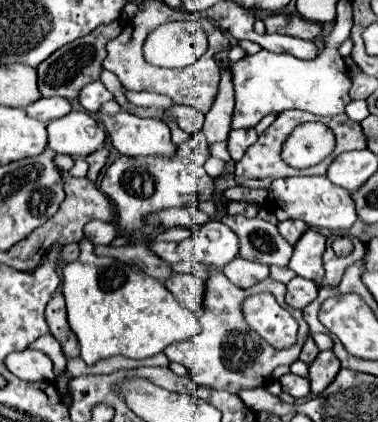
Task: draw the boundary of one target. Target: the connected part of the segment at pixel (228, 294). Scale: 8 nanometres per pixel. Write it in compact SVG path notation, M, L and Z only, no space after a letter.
M208 266L210 276L206 278L206 292L204 292L204 316L202 316L202 332L194 338L186 338L180 340L178 344L170 344L170 348L166 348L166 356L170 362L178 362L184 364L190 372L190 376L202 384L202 386L212 386L212 388L220 388L220 390L228 390L228 392L238 392L240 388L252 388L252 386L262 386L270 380L272 370L280 364L292 364L298 360L298 354L302 350L302 344L308 338L308 324L302 318L300 310L294 310L288 306L288 312L294 316L294 320L300 324L300 338L296 342L296 346L292 346L290 350L276 350L272 346L268 346L260 336L256 336L254 332L250 332L248 324L242 318L240 312L240 304L246 296L256 294L256 292L272 292L278 300L278 304L284 304L284 294L286 294L286 286L266 278L262 282L258 282L256 286L244 290L234 286L226 274L214 266Z

